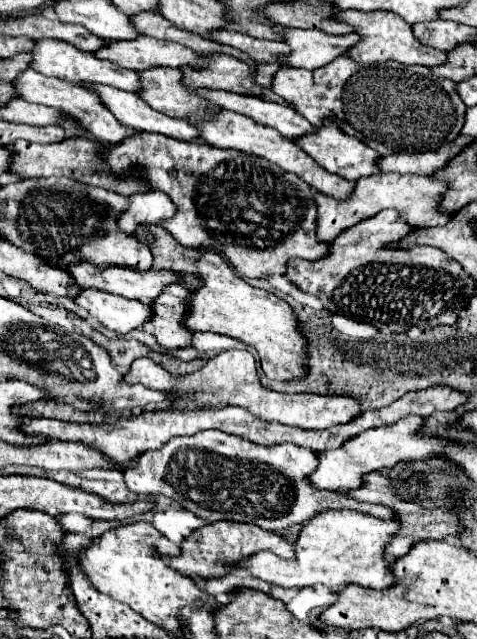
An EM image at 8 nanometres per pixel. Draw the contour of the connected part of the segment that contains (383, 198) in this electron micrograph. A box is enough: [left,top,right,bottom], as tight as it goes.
[315,173,451,243]

